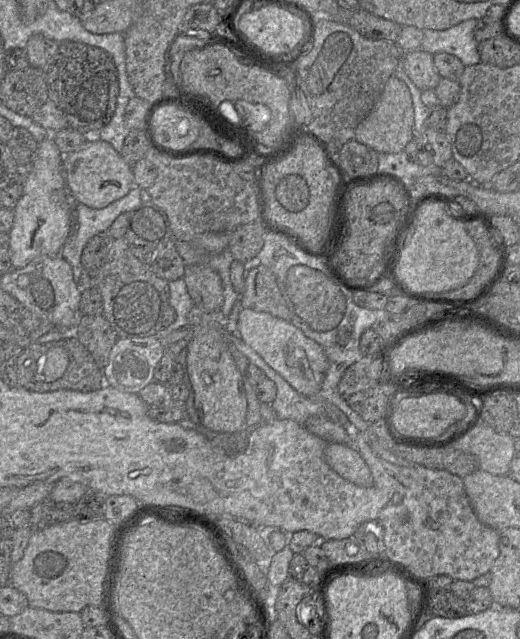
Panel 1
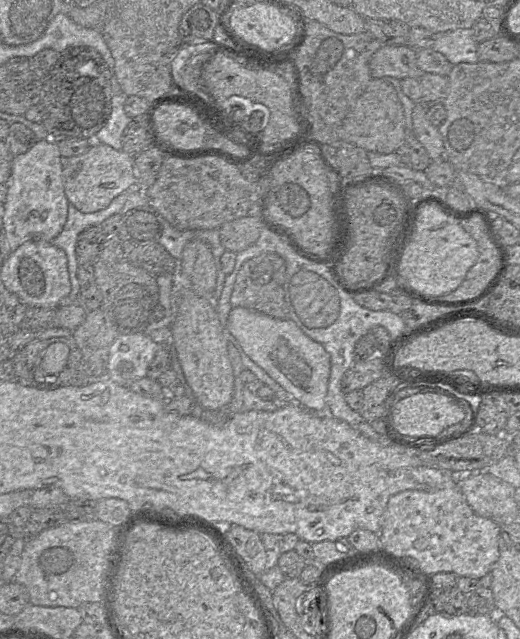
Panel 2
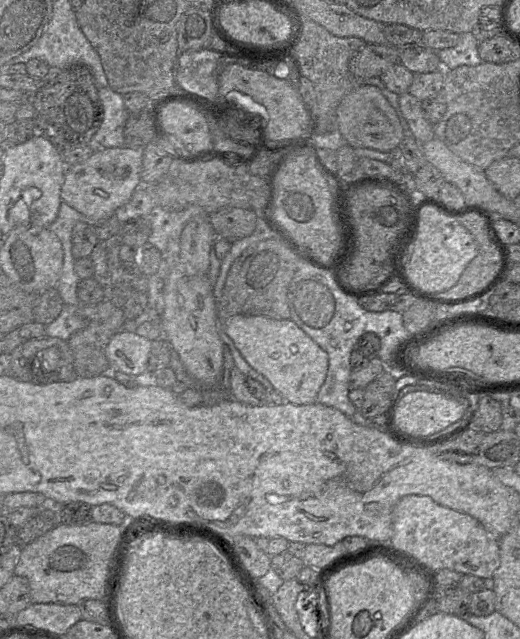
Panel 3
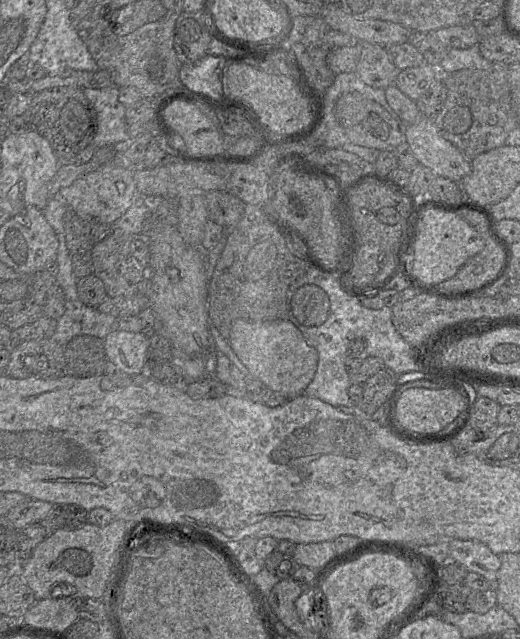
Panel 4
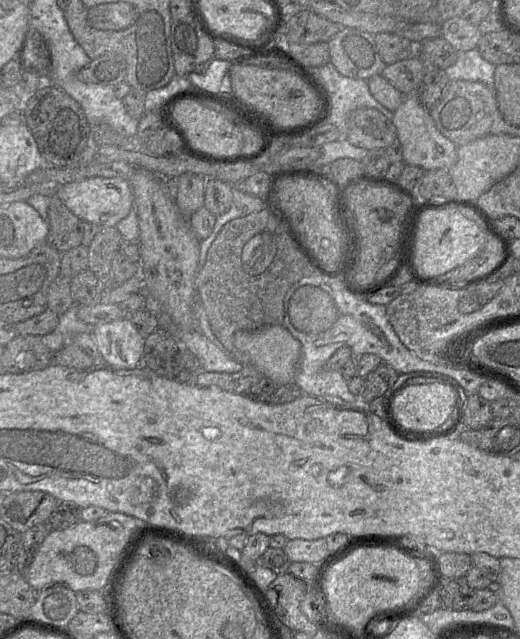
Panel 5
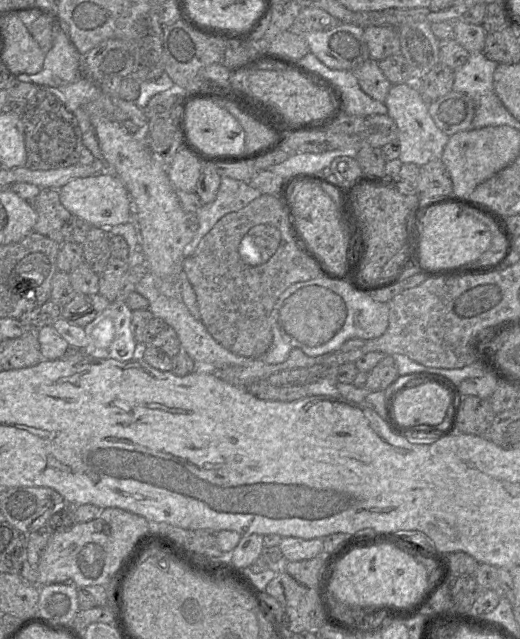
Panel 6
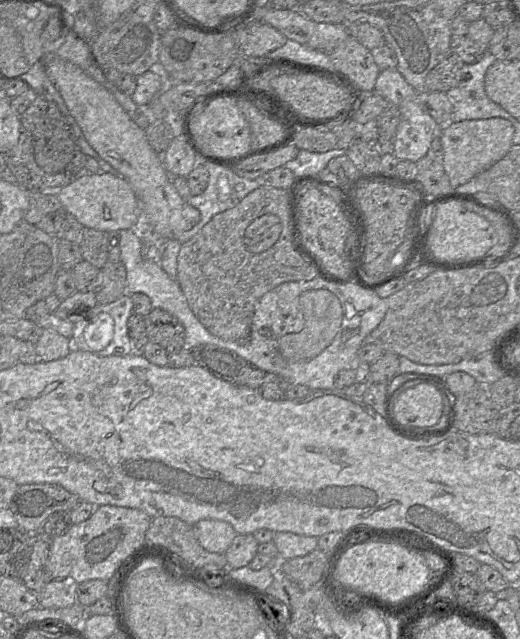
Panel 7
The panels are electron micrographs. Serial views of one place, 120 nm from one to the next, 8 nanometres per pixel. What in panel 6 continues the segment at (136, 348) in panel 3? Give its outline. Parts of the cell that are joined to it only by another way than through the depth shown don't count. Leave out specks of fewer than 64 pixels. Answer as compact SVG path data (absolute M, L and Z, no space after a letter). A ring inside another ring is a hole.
M123 298L118 299L104 309L93 321L84 327L86 346L82 349L88 357L129 361L134 359L137 346L131 332L132 311Z

